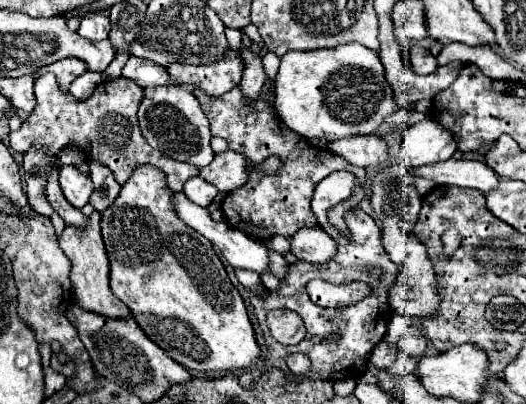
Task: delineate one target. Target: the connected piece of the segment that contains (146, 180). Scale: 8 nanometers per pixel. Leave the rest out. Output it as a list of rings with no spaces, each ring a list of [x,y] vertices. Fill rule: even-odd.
[[[138,166],[114,200],[114,210],[108,208],[102,212],[102,238],[110,258],[110,288],[132,310],[146,336],[184,368],[206,376],[246,370],[262,356],[246,304],[230,282],[212,242],[190,230],[174,214],[172,196],[174,192],[166,186],[162,170],[156,170],[156,166]]]

